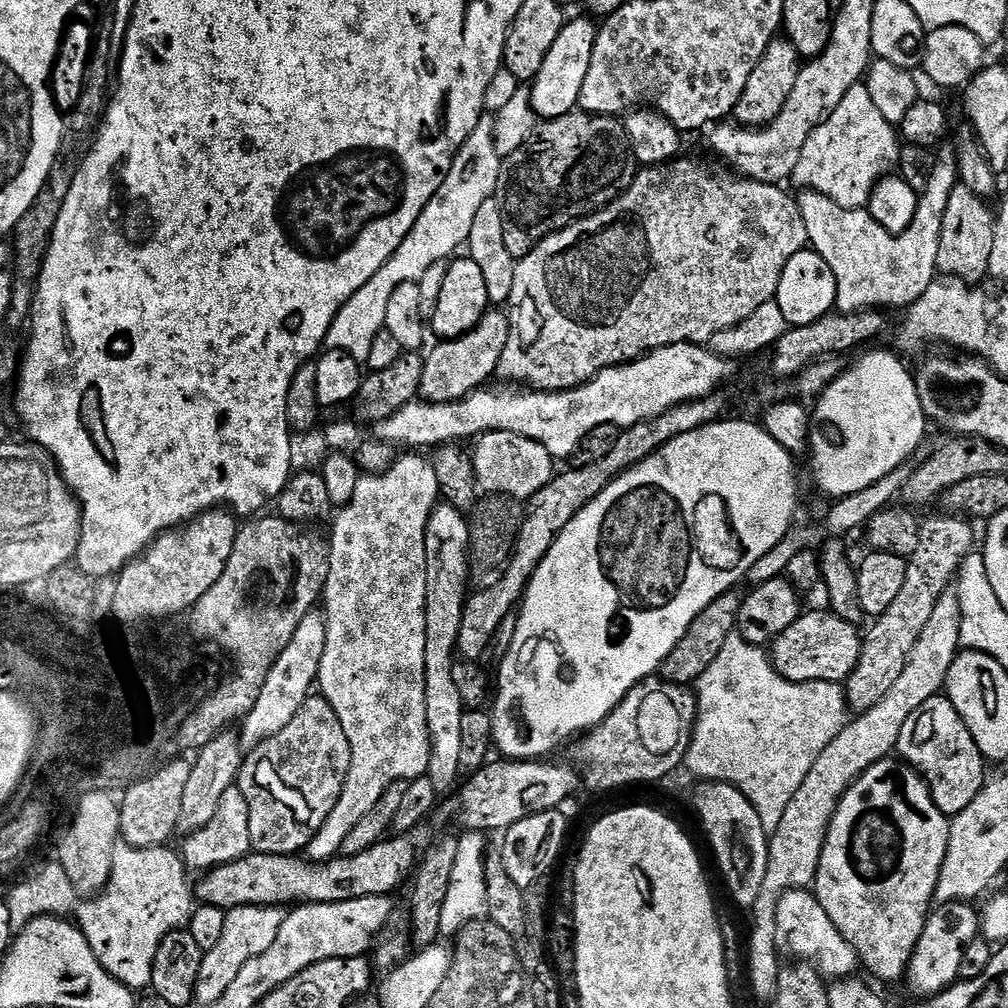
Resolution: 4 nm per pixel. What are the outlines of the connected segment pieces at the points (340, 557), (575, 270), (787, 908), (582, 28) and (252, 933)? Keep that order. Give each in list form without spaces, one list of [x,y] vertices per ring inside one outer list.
[[[404,456],[393,459],[390,467],[379,474],[364,474],[359,477],[357,490],[353,500],[335,513],[330,535],[330,574],[326,578],[322,597],[322,615],[324,617],[324,649],[322,650],[322,666],[318,677],[318,692],[330,702],[334,714],[338,714],[338,722],[342,722],[342,730],[346,730],[346,742],[350,742],[350,770],[346,774],[346,782],[342,794],[332,811],[332,820],[348,820],[355,822],[366,818],[370,810],[383,798],[399,780],[411,782],[420,776],[427,776],[432,747],[430,746],[430,730],[426,722],[426,532],[431,514],[441,499],[435,468],[432,460],[423,460],[420,456]]]
[[[677,158],[666,164],[641,167],[634,182],[630,182],[630,186],[617,200],[610,201],[597,212],[583,216],[570,226],[550,234],[541,244],[534,246],[530,254],[516,261],[514,290],[510,290],[506,305],[508,341],[496,367],[496,376],[499,379],[508,380],[504,382],[511,382],[516,386],[527,386],[538,392],[565,392],[592,380],[602,370],[616,368],[629,360],[638,360],[655,348],[675,344],[707,345],[714,338],[714,334],[741,324],[758,310],[758,306],[775,297],[782,270],[786,270],[786,262],[790,262],[794,254],[809,247],[806,222],[802,222],[797,197],[783,192],[785,189],[779,184],[763,184],[728,170],[712,173],[706,165],[699,164],[696,160],[684,159]]]
[[[793,890],[776,903],[777,933],[788,932],[788,948],[793,957],[804,962],[814,962],[821,976],[825,978],[848,978],[858,968],[856,951],[842,938],[840,931],[830,922],[826,910],[822,910],[812,890]]]
[[[569,19],[565,23],[562,34],[558,34],[554,46],[550,46],[550,54],[546,54],[546,62],[542,62],[542,70],[538,70],[536,77],[530,81],[532,108],[541,121],[553,120],[567,112],[577,111],[582,82],[586,82],[586,73],[590,70],[590,54],[594,54],[598,31],[595,19],[585,19]]]
[[[238,906],[225,911],[226,926],[222,926],[222,939],[218,946],[204,954],[202,970],[198,970],[198,980],[196,982],[195,1003],[198,1005],[210,1006],[226,994],[226,986],[238,978],[238,970],[250,962],[258,954],[270,950],[274,943],[274,938],[278,938],[278,930],[282,926],[286,912],[283,907],[259,908],[258,906]]]

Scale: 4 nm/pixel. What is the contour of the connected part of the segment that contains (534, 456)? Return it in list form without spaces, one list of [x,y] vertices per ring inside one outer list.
[[[485,432],[475,441],[476,449],[471,449],[474,474],[476,475],[477,485],[485,493],[493,496],[506,496],[517,502],[527,502],[538,490],[542,490],[554,477],[554,458],[538,442],[530,438],[522,438],[522,434],[513,432]]]

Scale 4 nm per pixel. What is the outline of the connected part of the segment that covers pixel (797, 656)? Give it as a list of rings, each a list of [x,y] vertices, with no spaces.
[[[831,610],[824,612],[805,611],[770,645],[770,659],[776,673],[790,682],[830,682],[840,684],[847,681],[848,676],[858,664],[860,657],[861,633],[857,627],[844,621]]]

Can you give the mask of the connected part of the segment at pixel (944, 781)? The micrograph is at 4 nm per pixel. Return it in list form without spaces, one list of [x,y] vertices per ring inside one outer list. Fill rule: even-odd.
[[[941,694],[930,698],[930,702],[922,702],[922,706],[918,706],[918,710],[914,710],[914,714],[910,714],[910,718],[906,718],[906,726],[902,726],[902,734],[896,743],[896,752],[899,759],[906,764],[911,764],[924,777],[929,790],[932,791],[932,797],[938,810],[942,810],[949,818],[966,810],[966,806],[970,806],[970,802],[974,802],[974,798],[986,783],[984,756],[978,750],[970,730],[966,730],[966,722],[962,722],[958,710],[954,710],[954,706],[948,701],[947,695]]]

